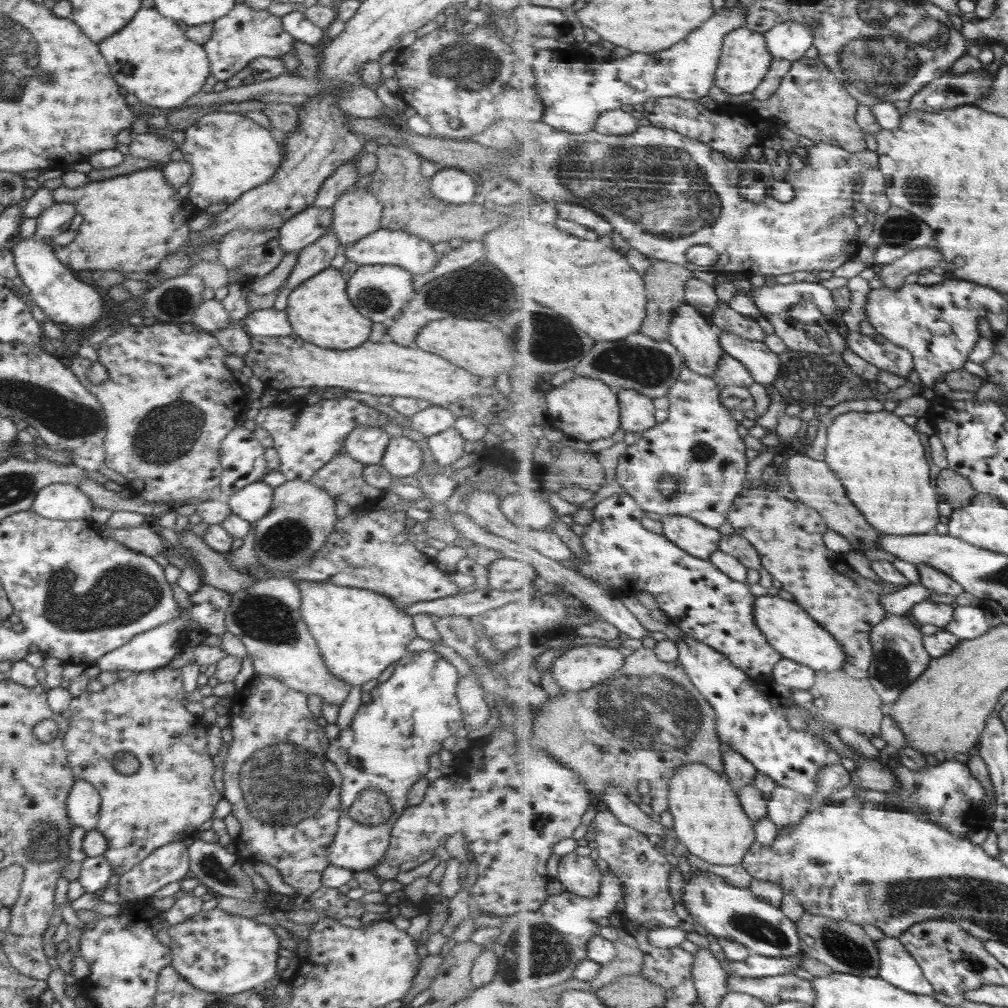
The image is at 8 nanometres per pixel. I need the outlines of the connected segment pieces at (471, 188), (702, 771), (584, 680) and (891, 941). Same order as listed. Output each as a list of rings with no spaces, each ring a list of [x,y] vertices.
[[[452,167],[440,168],[440,172],[429,179],[433,196],[449,204],[473,203],[479,183],[470,174]]]
[[[692,763],[678,769],[673,778],[670,808],[678,840],[709,863],[742,864],[757,843],[755,821],[746,813],[739,789],[709,764]]]
[[[582,645],[558,657],[552,670],[562,689],[586,692],[617,675],[626,660],[618,647]]]
[[[886,935],[877,944],[882,956],[880,977],[908,992],[936,994],[934,984],[926,978],[917,957],[906,948],[900,937]]]

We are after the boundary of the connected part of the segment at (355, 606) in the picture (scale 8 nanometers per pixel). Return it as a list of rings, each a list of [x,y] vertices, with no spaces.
[[[303,580],[297,582],[297,587],[302,593],[300,615],[308,625],[310,634],[316,639],[326,667],[333,676],[341,678],[347,684],[363,686],[371,680],[377,680],[385,668],[407,655],[406,647],[417,637],[413,618],[396,607],[387,596],[362,588],[339,587],[326,581]]]

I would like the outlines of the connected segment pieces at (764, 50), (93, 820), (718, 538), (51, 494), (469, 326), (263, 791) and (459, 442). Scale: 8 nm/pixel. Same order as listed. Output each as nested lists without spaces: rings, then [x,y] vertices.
[[[748,27],[734,30],[725,40],[721,63],[717,70],[717,85],[732,94],[753,93],[765,82],[775,61],[765,33],[756,32]]]
[[[75,779],[66,800],[66,809],[71,823],[87,832],[95,830],[99,822],[101,798],[99,792],[86,780]]]
[[[663,516],[664,534],[694,556],[710,561],[721,550],[723,535],[717,528],[690,516]]]
[[[52,483],[36,494],[31,509],[47,519],[90,519],[94,503],[76,484]]]
[[[462,318],[434,320],[422,328],[415,344],[426,352],[450,360],[452,364],[464,368],[474,376],[494,378],[500,383],[507,380],[508,373],[514,368],[514,356],[506,336],[494,324],[482,320],[462,320]]]
[[[257,674],[242,690],[237,691],[233,696],[231,705],[229,706],[228,717],[230,718],[229,726],[232,727],[234,740],[228,744],[229,750],[225,764],[223,765],[224,774],[222,783],[224,783],[225,788],[223,797],[232,804],[231,814],[234,815],[240,822],[240,825],[242,825],[242,829],[234,841],[235,852],[243,862],[250,860],[253,864],[255,862],[264,862],[264,864],[274,866],[280,873],[283,881],[294,888],[296,893],[310,896],[323,885],[321,881],[322,872],[324,872],[324,869],[329,865],[328,857],[326,856],[328,856],[328,852],[330,852],[330,844],[332,844],[332,840],[334,840],[334,836],[336,836],[336,831],[339,830],[339,819],[341,816],[340,788],[343,778],[338,767],[326,758],[330,741],[325,733],[325,728],[317,724],[316,718],[313,717],[309,710],[307,695],[288,688],[288,686],[275,680],[274,677]]]
[[[454,427],[436,436],[428,436],[426,439],[429,450],[433,454],[433,464],[446,466],[460,460],[465,454],[464,442],[466,439]]]

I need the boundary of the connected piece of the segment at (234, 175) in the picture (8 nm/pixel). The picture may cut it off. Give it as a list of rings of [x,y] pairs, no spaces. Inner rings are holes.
[[[243,113],[206,114],[188,126],[184,134],[185,142],[179,145],[179,150],[192,167],[192,176],[188,180],[191,191],[186,201],[199,210],[212,204],[233,204],[240,196],[262,186],[270,176],[274,176],[286,158],[281,137]]]

